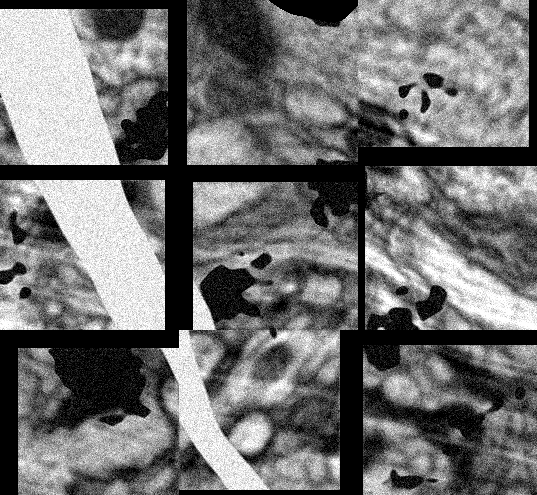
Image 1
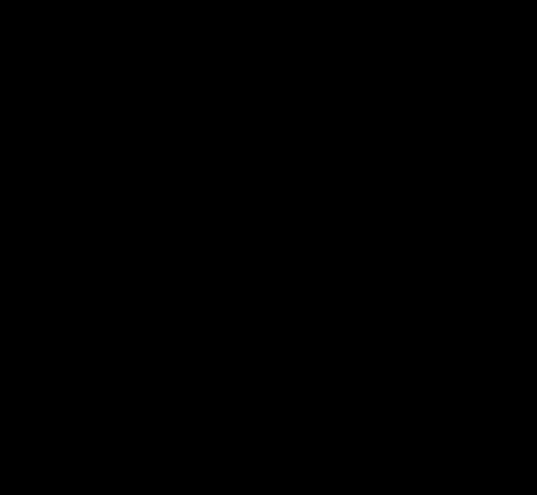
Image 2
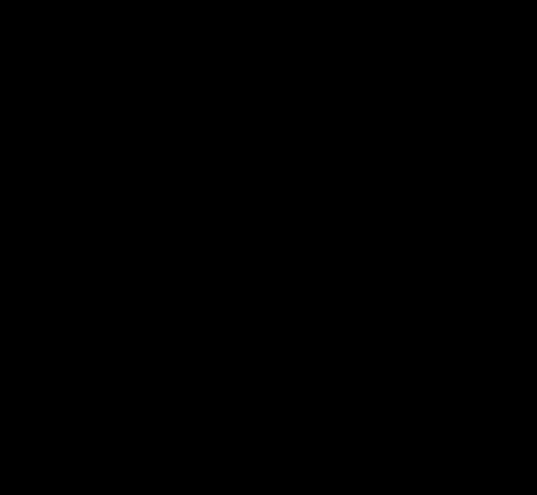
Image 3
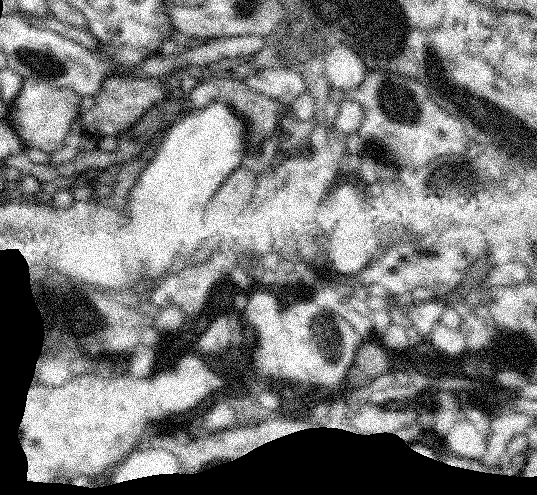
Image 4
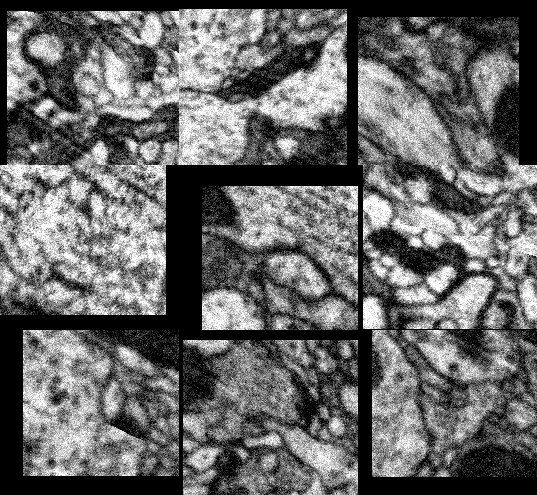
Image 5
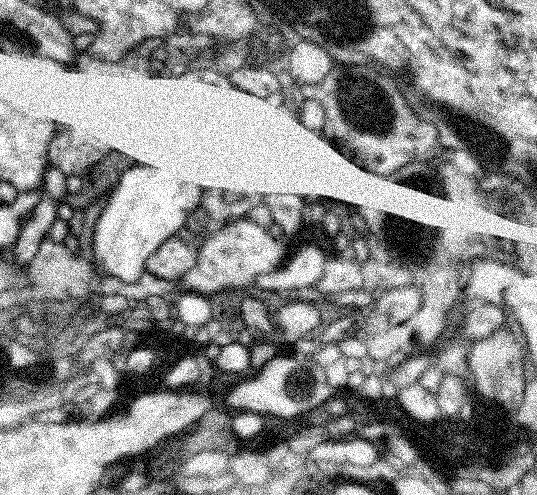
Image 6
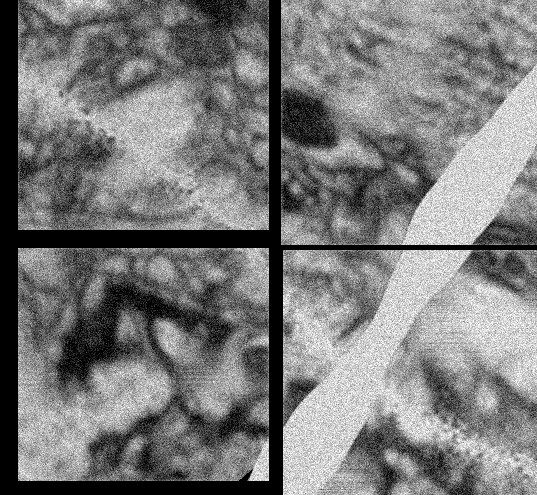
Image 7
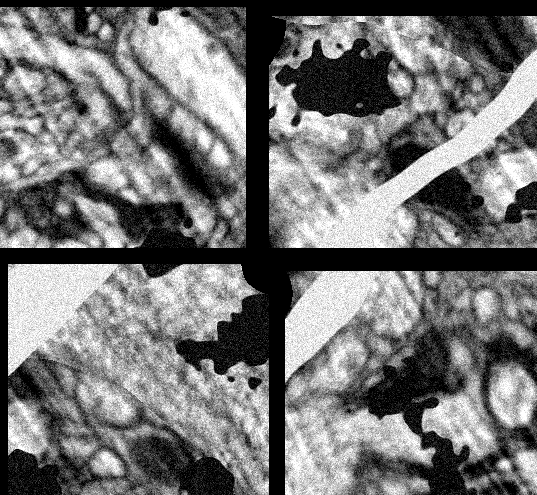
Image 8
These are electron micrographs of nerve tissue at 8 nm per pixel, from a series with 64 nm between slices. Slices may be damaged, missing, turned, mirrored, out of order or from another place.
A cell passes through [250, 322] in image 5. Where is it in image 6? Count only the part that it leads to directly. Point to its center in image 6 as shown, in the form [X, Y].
[147, 204]

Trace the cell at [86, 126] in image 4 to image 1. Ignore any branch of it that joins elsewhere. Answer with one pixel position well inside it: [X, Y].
[27, 184]

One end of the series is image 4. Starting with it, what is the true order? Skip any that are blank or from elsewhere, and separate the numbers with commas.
4, 6, 7, 1, 8, 5

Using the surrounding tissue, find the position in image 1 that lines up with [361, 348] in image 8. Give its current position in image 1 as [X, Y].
[26, 374]

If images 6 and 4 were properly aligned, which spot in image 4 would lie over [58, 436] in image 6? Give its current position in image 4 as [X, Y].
[102, 385]

